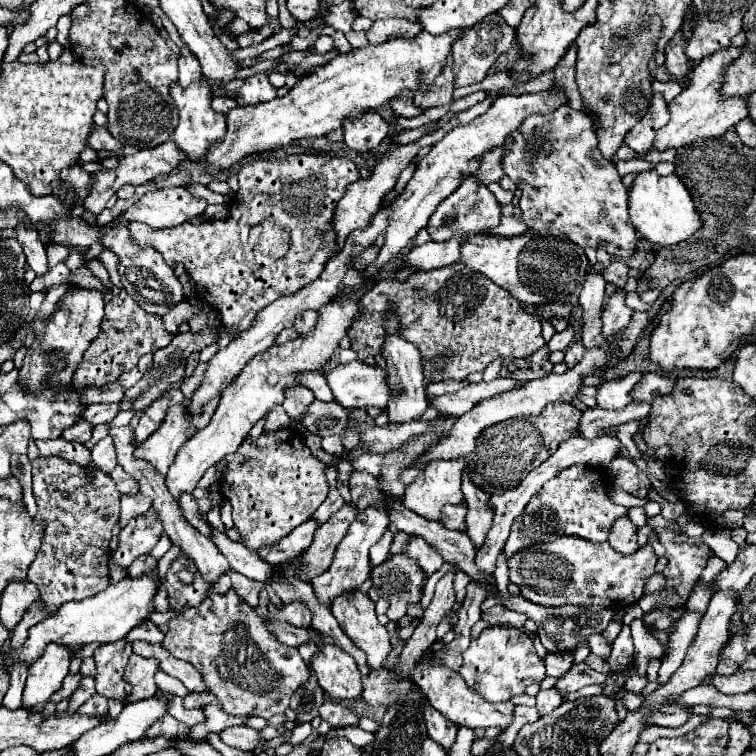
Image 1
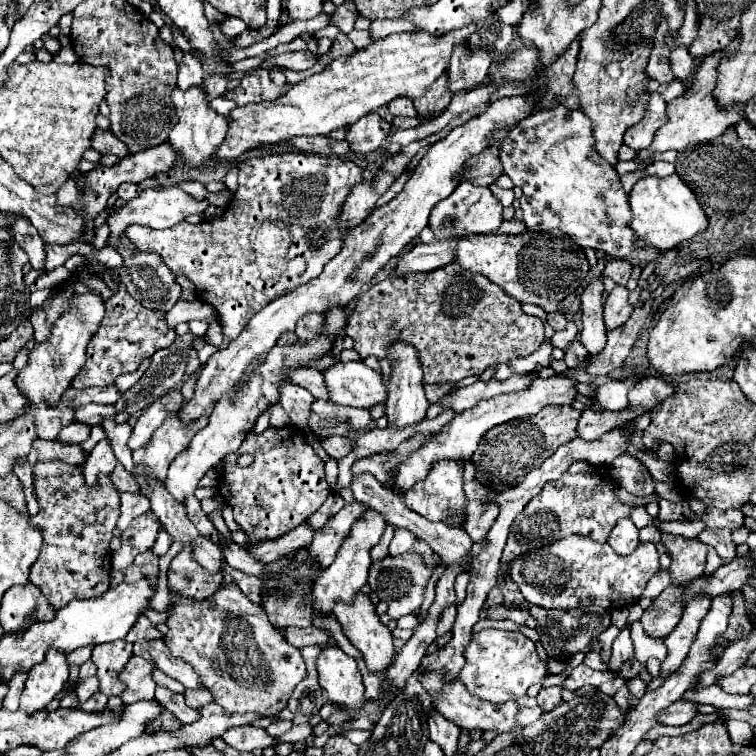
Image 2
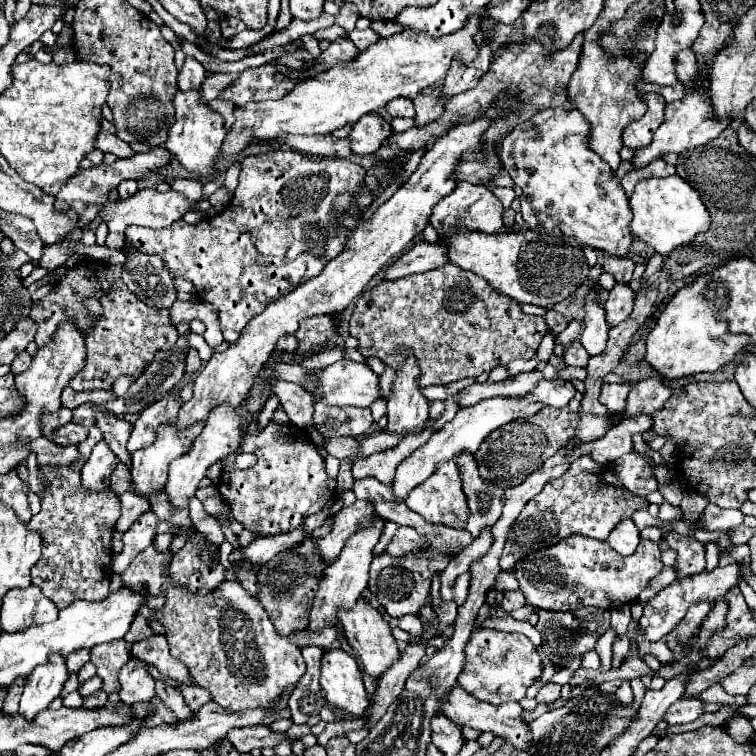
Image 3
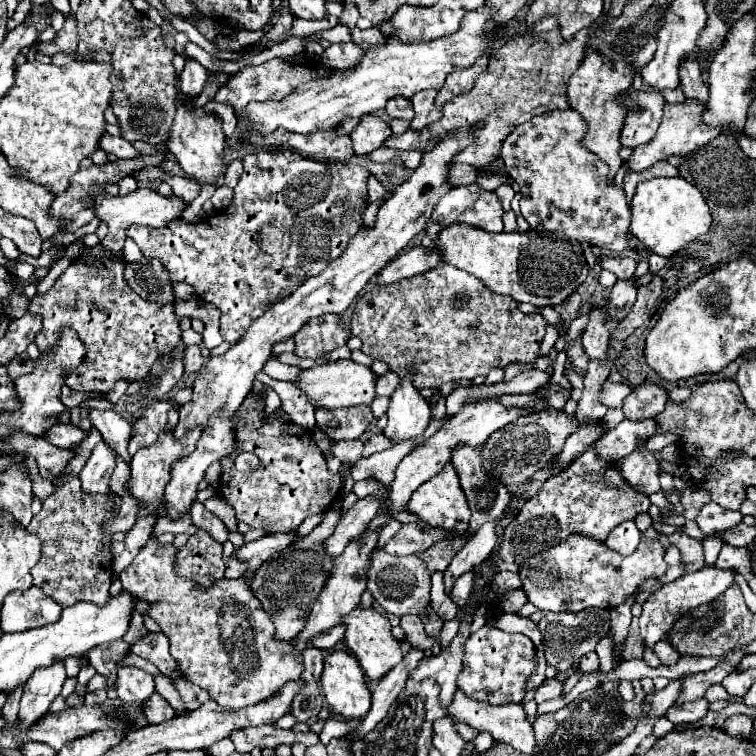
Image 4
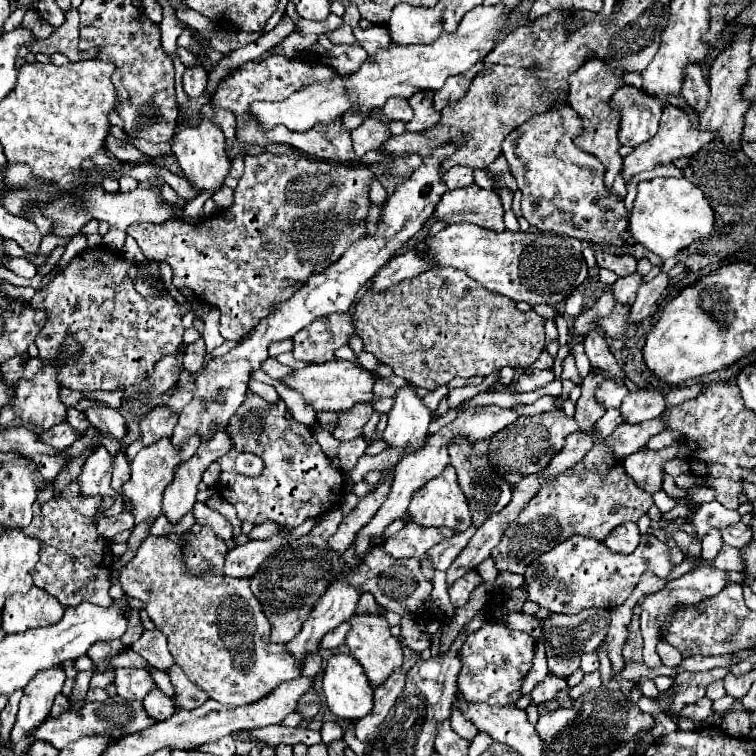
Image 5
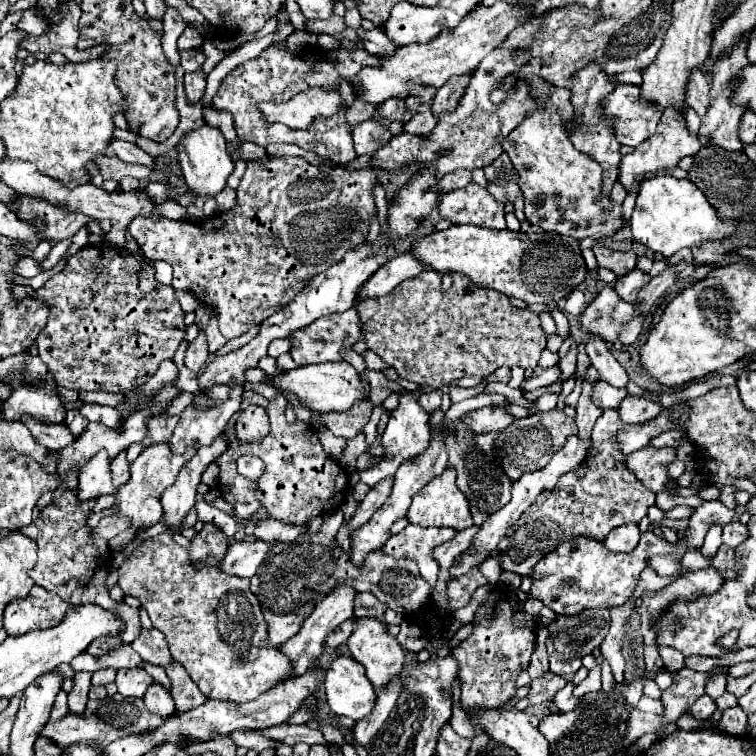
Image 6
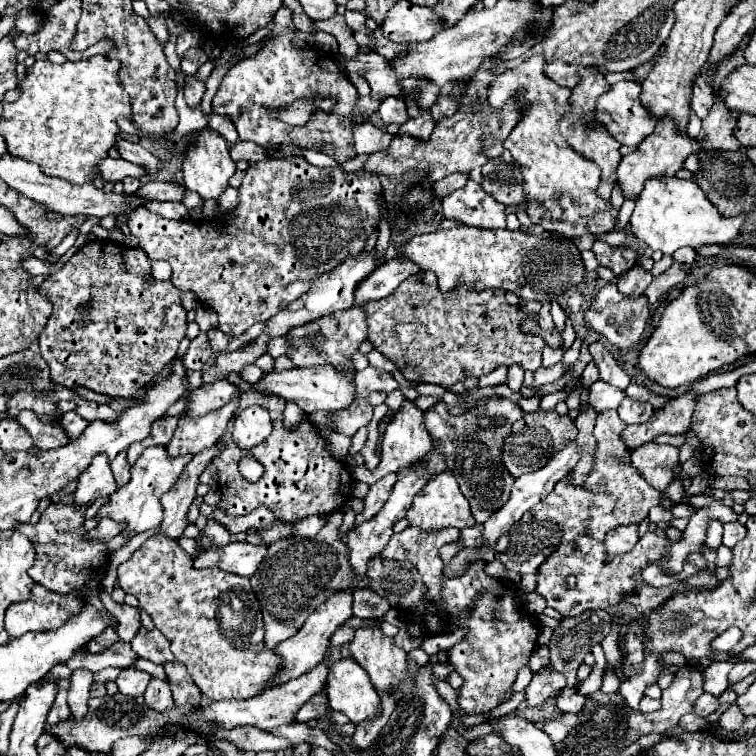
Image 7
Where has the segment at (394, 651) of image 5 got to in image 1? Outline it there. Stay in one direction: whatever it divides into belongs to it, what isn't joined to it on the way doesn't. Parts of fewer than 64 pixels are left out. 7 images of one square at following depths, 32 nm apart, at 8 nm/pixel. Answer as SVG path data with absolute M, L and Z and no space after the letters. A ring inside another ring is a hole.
M354 590L338 596L330 604L330 612L346 636L366 652L368 666L376 670L382 668L388 652L392 650L392 644L386 626L378 622L374 602L368 598L368 594Z

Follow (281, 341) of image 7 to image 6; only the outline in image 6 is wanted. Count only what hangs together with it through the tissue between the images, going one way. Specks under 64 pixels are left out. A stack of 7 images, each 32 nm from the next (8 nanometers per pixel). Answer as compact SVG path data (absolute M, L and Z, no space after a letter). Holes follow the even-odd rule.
M289 338L276 339L269 345L268 355L276 359L281 354L289 352L291 346L292 343Z

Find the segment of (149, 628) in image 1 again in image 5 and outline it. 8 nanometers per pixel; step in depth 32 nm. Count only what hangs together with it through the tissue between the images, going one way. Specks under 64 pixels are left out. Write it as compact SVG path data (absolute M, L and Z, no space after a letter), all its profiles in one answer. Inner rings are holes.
M138 610L128 612L128 632L122 636L124 644L128 644L128 646L130 646L132 642L136 642L136 640L142 636L142 632L144 632L144 626L142 626L142 622L140 622Z

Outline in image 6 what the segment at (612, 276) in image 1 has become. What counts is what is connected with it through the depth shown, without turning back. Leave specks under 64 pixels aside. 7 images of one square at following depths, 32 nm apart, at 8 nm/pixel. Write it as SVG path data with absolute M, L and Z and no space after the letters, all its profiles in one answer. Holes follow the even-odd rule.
M594 244L594 256L598 266L612 270L616 276L624 276L636 268L636 254L634 252L612 252L602 244Z

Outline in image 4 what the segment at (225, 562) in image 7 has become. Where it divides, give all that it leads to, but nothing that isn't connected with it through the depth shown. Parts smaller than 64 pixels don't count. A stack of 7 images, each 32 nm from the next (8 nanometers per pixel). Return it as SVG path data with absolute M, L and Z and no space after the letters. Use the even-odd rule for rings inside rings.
M296 532L280 534L280 536L262 536L250 544L240 546L238 550L232 552L228 566L226 566L226 577L228 579L238 579L244 572L254 572L266 562L270 556L276 552L288 548L292 542L298 540Z

